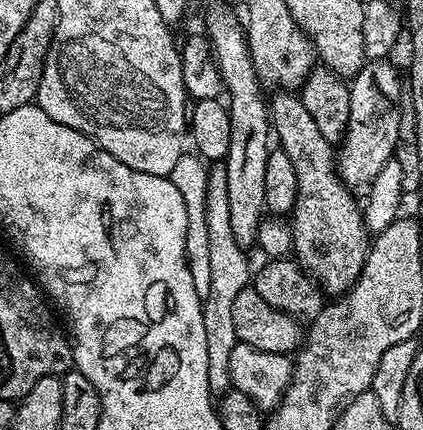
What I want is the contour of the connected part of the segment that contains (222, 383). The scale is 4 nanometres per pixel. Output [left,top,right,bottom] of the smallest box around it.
[202,164,250,396]

